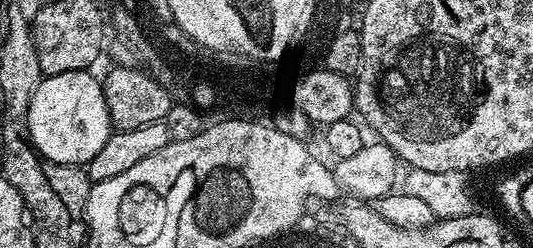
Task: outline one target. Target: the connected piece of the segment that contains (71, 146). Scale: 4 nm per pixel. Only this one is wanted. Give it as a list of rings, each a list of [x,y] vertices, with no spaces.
[[[90,70],[45,75],[36,92],[32,92],[32,104],[28,108],[28,132],[34,149],[46,161],[85,167],[92,156],[104,148],[112,132],[102,82],[95,79]]]

